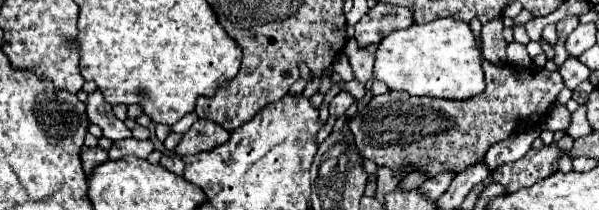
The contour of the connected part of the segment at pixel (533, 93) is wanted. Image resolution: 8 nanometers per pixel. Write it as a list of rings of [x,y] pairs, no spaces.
[[[482,60],[482,70],[486,90],[464,102],[426,96],[418,98],[404,92],[374,96],[350,120],[350,130],[360,154],[392,172],[402,172],[412,166],[414,172],[420,172],[426,178],[434,178],[444,170],[456,170],[458,174],[460,170],[482,162],[492,144],[506,140],[528,126],[530,116],[534,116],[534,126],[538,126],[556,102],[558,92],[564,88],[558,70],[532,72],[512,64],[492,64],[488,60]]]

